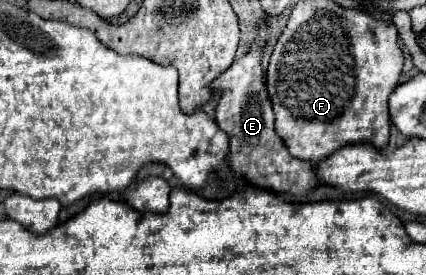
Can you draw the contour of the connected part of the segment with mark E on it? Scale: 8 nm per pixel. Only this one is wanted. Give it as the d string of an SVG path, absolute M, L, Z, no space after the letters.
M258 26L258 40L254 42L252 50L236 60L214 84L214 90L222 92L222 98L216 106L216 124L228 134L230 138L230 154L228 166L250 186L266 188L278 194L310 194L318 186L318 176L314 172L314 164L296 160L290 156L284 142L274 132L274 112L268 100L266 84L262 80L262 66L260 66L260 50L266 44L268 26Z

